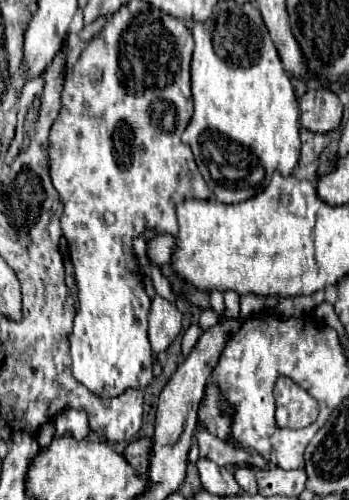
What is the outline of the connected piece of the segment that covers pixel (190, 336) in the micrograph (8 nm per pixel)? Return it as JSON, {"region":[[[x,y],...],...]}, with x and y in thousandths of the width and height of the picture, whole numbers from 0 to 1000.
{"region":[[[547,652],[536,664],[530,664],[530,672],[524,672],[524,712],[542,712],[542,704],[553,700],[553,692],[564,688],[564,680],[570,680],[570,672],[576,672],[576,660],[570,660],[570,652]]]}

